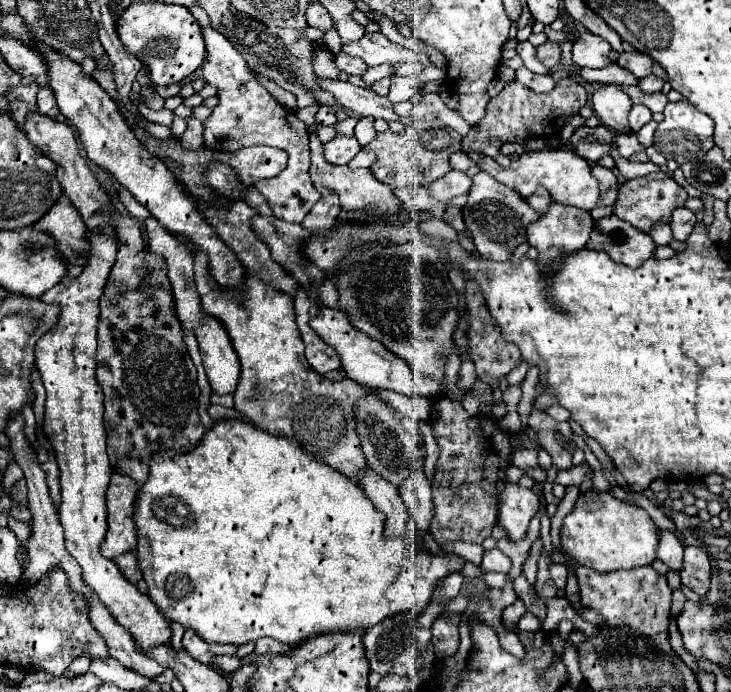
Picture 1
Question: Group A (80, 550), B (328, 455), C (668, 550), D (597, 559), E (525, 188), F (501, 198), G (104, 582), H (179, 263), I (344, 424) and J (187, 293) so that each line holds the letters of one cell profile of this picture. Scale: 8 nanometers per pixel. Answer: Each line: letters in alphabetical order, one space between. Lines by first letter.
A G
B I
C
D
E
F
H J

